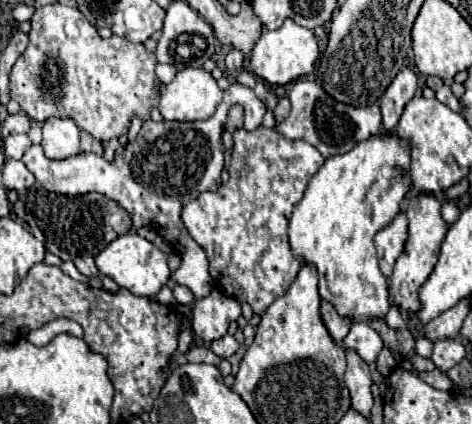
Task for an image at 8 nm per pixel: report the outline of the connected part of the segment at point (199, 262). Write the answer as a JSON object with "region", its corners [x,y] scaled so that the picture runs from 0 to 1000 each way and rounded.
{"region":[[[496,193],[483,212],[475,212],[475,236],[458,255],[453,274],[432,288],[305,288],[301,307],[284,340],[267,344],[258,363],[246,363],[242,382],[220,377],[208,363],[165,363],[144,377],[102,377],[89,358],[89,344],[64,344],[47,382],[72,410],[72,420],[102,448],[119,458],[186,458],[212,453],[229,467],[246,472],[263,486],[284,519],[284,533],[326,538],[347,566],[364,575],[364,585],[386,604],[386,623],[373,642],[364,642],[364,660],[373,670],[398,675],[415,708],[445,693],[453,660],[441,646],[441,613],[432,590],[411,571],[411,561],[394,547],[386,528],[386,491],[424,462],[428,453],[453,448],[466,439],[466,406],[475,392],[475,344],[470,344],[470,307],[483,274],[483,259],[496,245],[555,245],[538,212]]]}

